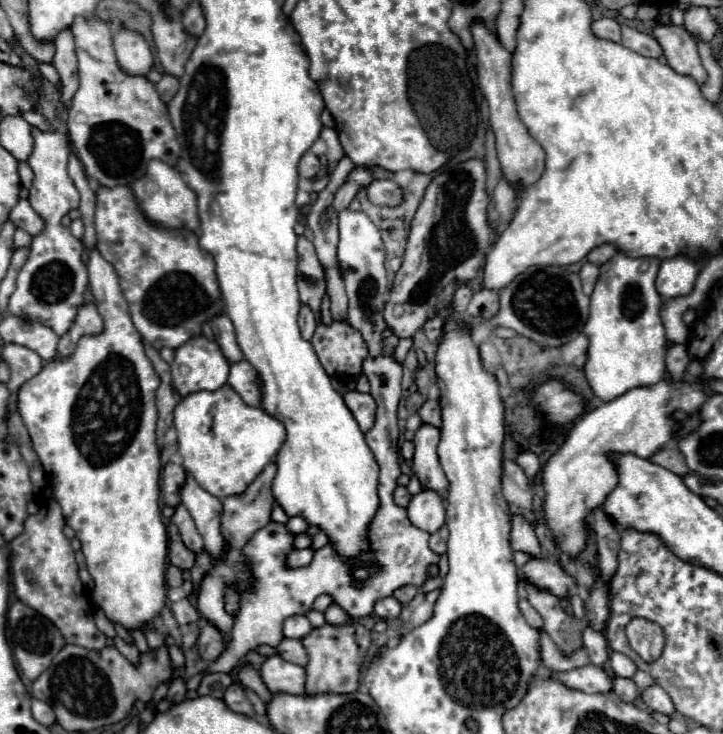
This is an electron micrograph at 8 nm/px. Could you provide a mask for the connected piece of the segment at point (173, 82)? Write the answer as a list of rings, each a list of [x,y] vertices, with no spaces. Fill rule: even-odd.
[[[165,73],[165,75],[161,77],[161,81],[157,83],[157,89],[159,89],[163,101],[169,103],[171,97],[173,97],[173,95],[177,93],[177,89],[179,89],[179,79],[173,77],[173,75],[167,75],[167,73]]]

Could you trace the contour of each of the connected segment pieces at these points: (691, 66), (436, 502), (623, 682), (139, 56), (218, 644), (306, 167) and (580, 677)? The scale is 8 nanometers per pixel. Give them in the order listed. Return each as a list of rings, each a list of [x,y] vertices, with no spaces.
[[[661,11],[655,17],[655,21],[657,25],[653,29],[653,37],[663,47],[669,65],[677,73],[689,75],[697,83],[703,83],[707,79],[707,71],[701,65],[695,39],[687,33],[685,27],[677,27],[673,23],[661,23]]]
[[[421,491],[411,497],[407,517],[415,527],[435,533],[445,523],[445,501],[435,491]]]
[[[613,677],[613,691],[623,699],[623,701],[635,701],[639,697],[639,691],[635,683],[627,677]]]
[[[119,27],[113,43],[117,51],[117,61],[125,73],[147,75],[147,71],[153,65],[153,55],[141,33],[131,31],[127,27]]]
[[[211,623],[203,625],[197,639],[197,649],[199,649],[199,657],[205,659],[207,663],[213,663],[225,651],[225,641]]]
[[[307,151],[299,161],[299,177],[313,179],[319,169],[321,169],[321,161],[311,151]]]
[[[587,665],[587,667],[579,667],[565,673],[553,673],[553,679],[557,679],[569,689],[583,691],[583,693],[611,691],[611,677],[597,665]]]

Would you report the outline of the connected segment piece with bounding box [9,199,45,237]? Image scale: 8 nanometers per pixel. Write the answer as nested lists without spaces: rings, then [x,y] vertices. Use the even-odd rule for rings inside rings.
[[[19,199],[19,203],[11,209],[11,215],[9,215],[9,219],[17,225],[17,227],[21,227],[21,229],[25,229],[29,235],[39,235],[43,229],[45,229],[45,221],[41,219],[41,215],[29,205],[29,201],[27,199]]]

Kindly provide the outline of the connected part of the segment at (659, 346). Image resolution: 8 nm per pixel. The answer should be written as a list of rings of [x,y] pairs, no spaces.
[[[617,251],[615,257],[611,257],[611,261],[601,265],[601,275],[591,295],[591,315],[583,327],[589,337],[589,351],[587,351],[589,359],[585,363],[585,375],[593,393],[601,401],[611,401],[639,385],[653,385],[661,381],[665,375],[667,337],[659,315],[663,309],[663,299],[655,287],[657,273],[659,273],[659,259],[629,257],[623,251]]]

